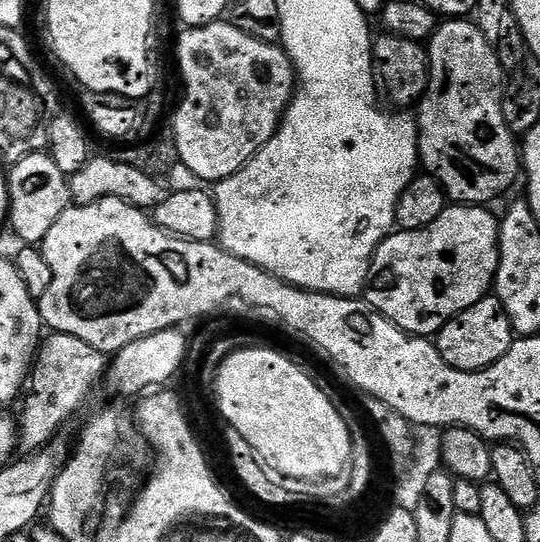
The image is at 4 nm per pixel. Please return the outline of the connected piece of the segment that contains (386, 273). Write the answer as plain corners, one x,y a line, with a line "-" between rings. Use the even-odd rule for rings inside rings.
462,203
448,204
441,215
437,215
437,219
433,219
433,223
429,223
429,227
421,227
420,229
404,229
402,231
392,232
390,237
386,237
384,241
377,247
377,251
371,257
371,270
367,276
365,286
365,300
368,305
372,305
382,317
388,317
397,328
403,332
412,334
417,337
434,338
442,325
451,317
455,317
461,311
465,311
469,307
473,307
473,303
477,303
483,297
488,296
492,292
495,284
495,272
499,266
499,222
498,216
494,217
490,213
490,208
481,205
465,205

